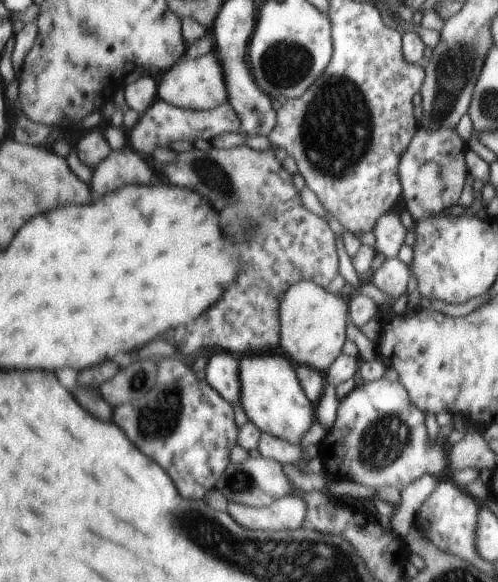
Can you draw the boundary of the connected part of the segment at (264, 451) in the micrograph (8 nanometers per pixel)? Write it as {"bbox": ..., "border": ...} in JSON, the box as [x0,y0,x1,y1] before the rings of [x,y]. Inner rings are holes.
{"bbox":[257,432,305,467],"border":[[[262,432],[257,448],[261,455],[275,459],[281,464],[289,463],[299,467],[299,463],[305,459],[305,446],[302,443],[289,443],[270,433]]]}

